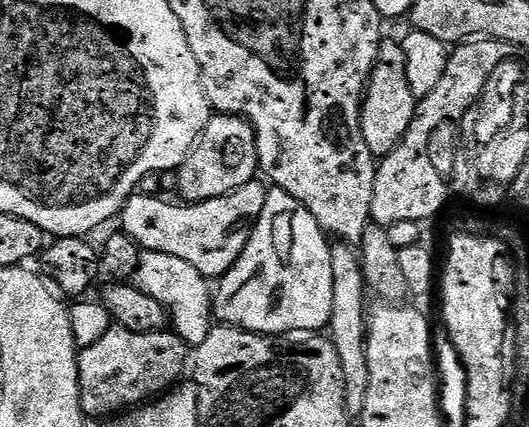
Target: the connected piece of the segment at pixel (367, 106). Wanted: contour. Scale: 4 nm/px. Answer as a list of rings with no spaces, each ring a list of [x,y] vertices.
[[[382,39],[377,61],[369,76],[369,87],[365,89],[365,98],[361,101],[363,142],[367,142],[373,156],[390,156],[400,146],[415,118],[418,103],[418,97],[411,90],[411,82],[407,82],[407,54],[403,54],[403,46],[396,39]]]

